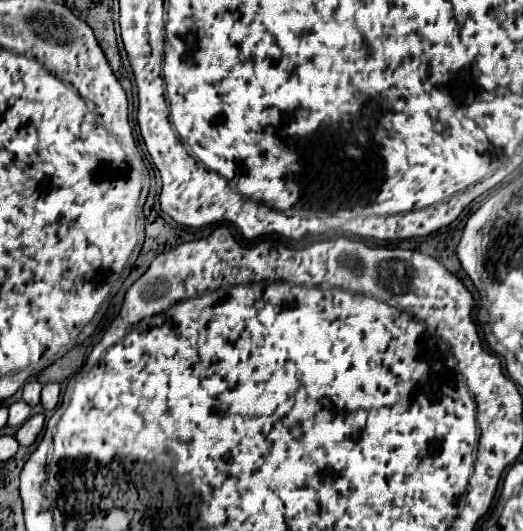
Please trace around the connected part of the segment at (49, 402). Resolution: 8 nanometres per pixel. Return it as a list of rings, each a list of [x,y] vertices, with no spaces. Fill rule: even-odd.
[[[47,383],[47,385],[43,385],[41,405],[45,407],[45,411],[55,409],[55,405],[57,405],[57,401],[59,401],[59,391],[61,391],[59,383]]]

